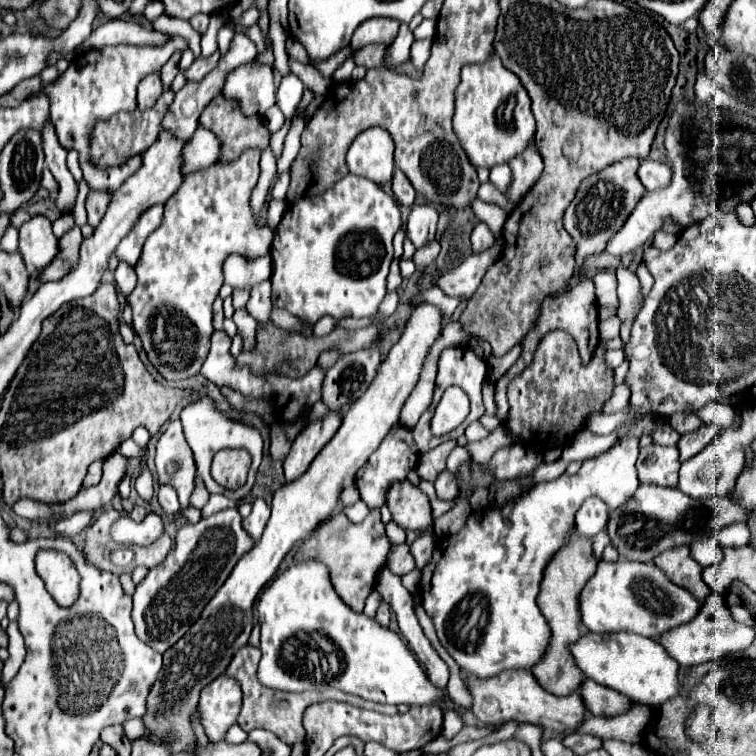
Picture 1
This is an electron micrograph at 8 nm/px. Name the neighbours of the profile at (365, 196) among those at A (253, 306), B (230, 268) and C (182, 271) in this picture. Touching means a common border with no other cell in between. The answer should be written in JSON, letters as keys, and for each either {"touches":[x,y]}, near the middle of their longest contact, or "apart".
{"A":{"touches":[271,293]},"B":{"touches":[271,265]},"C":{"touches":[271,242]}}

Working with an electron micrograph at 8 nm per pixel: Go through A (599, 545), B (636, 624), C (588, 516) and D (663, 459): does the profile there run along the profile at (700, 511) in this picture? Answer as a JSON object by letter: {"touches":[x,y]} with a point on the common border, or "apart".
{"A":{"touches":[608,535]},"B":{"touches":[630,560]},"C":{"touches":[607,520]},"D":{"touches":[657,484]}}

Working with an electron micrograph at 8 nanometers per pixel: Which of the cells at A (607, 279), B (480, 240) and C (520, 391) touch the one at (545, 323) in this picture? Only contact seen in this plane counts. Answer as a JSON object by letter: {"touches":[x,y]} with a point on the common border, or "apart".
{"A":{"touches":[594,291]},"B":"apart","C":{"touches":[533,358]}}

